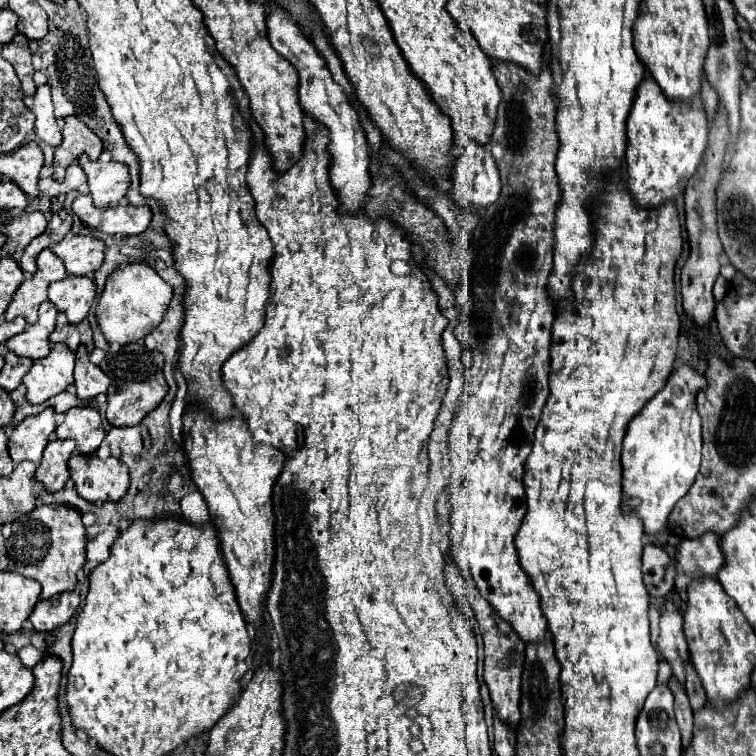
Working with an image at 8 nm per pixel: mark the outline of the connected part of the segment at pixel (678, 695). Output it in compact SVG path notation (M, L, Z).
M675 678L669 680L669 688L675 694L675 716L677 716L677 724L681 728L681 742L683 742L683 752L689 748L689 742L693 740L693 710L689 706L689 698L685 694L685 690L681 690L681 686L677 684Z

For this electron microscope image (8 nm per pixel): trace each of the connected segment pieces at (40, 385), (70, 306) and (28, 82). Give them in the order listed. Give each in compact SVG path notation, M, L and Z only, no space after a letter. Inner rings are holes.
M63 342L53 344L49 356L35 360L23 378L23 384L27 386L27 400L31 404L41 404L63 392L73 382L73 366L75 352Z
M67 276L49 284L49 302L67 316L71 324L81 322L95 300L95 282L87 276Z
M17 34L11 42L7 42L3 48L3 58L13 64L19 80L21 80L21 90L25 96L35 94L35 84L33 84L33 64L31 64L31 50L29 50L29 40L23 34Z

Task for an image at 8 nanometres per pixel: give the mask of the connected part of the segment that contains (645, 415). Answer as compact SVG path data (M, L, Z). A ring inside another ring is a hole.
M691 366L677 368L663 390L659 390L645 408L631 420L627 434L623 438L623 452L621 452L621 464L623 464L623 512L625 514L637 514L641 518L645 536L653 538L657 534L663 534L667 530L669 514L673 506L689 492L691 484L695 482L695 476L701 466L701 418L695 410L695 396L699 390L707 386L707 380L703 374L699 374ZM637 498L637 506L629 506L627 502Z

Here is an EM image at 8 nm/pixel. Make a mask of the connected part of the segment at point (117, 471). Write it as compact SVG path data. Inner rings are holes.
M73 454L69 472L77 494L87 502L119 500L129 488L129 470L117 458L101 460L95 454Z

